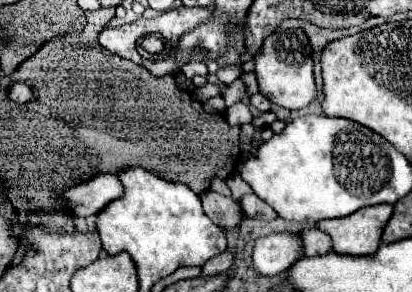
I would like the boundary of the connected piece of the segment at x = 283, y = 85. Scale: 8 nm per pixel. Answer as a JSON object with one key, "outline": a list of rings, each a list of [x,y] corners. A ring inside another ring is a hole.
{"outline":[[[285,30],[273,32],[265,38],[263,46],[253,58],[255,76],[259,84],[259,92],[269,98],[273,104],[279,104],[287,110],[301,110],[315,100],[315,80],[313,80],[313,56],[311,44],[303,30]]]}

